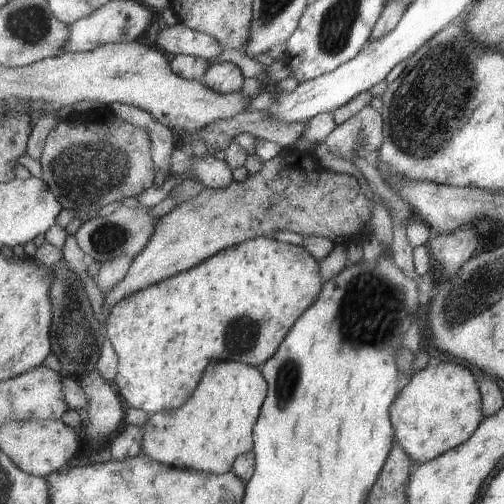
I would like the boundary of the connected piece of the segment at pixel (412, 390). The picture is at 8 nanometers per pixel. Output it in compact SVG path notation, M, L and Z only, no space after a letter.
M440 362L434 366L415 372L412 380L400 390L397 398L390 406L390 419L394 430L395 442L402 446L402 450L414 460L414 463L423 464L464 444L475 434L483 420L482 394L474 375L466 366L454 362Z

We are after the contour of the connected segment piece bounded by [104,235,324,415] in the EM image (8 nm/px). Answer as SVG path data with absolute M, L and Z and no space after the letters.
M260 236L252 238L238 246L232 246L232 248L226 248L226 250L220 250L218 254L214 254L212 258L204 260L198 266L186 270L186 272L180 272L171 278L163 279L158 284L153 286L146 286L144 290L140 292L134 292L127 298L122 298L108 314L108 321L104 326L106 330L107 340L112 344L116 355L118 356L118 367L116 372L116 378L114 378L114 387L118 390L118 394L122 396L123 402L127 408L133 407L143 410L148 415L161 413L166 410L178 409L190 396L192 392L196 390L196 386L202 379L204 368L212 362L216 361L232 361L242 362L244 364L250 364L250 366L260 367L264 365L264 362L268 361L268 358L272 358L276 354L282 340L288 335L288 332L292 329L292 326L296 323L296 320L304 314L320 296L322 292L321 264L316 261L316 258L312 257L312 254L303 248L303 246L292 245L284 242L274 240L274 238L266 238L266 236Z

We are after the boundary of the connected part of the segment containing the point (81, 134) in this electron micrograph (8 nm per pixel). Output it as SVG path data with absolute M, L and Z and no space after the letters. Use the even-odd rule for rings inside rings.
M99 109L72 113L50 134L44 157L41 160L45 181L52 192L60 198L66 210L92 212L101 210L113 202L121 202L128 197L137 197L148 190L155 181L157 169L150 154L148 130L138 128L120 119L111 110Z

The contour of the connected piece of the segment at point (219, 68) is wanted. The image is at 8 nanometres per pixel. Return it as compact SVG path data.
M222 62L210 66L201 82L206 84L210 90L225 94L241 91L244 85L244 76L236 64Z

